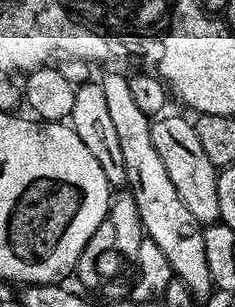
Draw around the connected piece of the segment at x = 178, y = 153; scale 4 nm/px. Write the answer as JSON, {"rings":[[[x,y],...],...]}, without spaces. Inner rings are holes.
{"rings":[[[162,114],[153,123],[151,141],[155,141],[155,149],[159,152],[179,197],[183,197],[183,205],[191,209],[191,217],[195,217],[195,221],[202,225],[212,225],[219,220],[219,168],[207,161],[207,153],[199,142],[199,133],[195,133],[193,123],[181,115],[169,114]]]}

